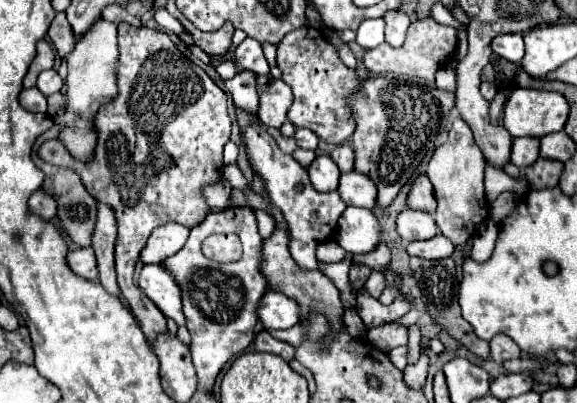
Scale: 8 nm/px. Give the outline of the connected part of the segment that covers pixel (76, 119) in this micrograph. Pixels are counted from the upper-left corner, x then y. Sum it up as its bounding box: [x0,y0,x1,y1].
[54,19,120,157]

